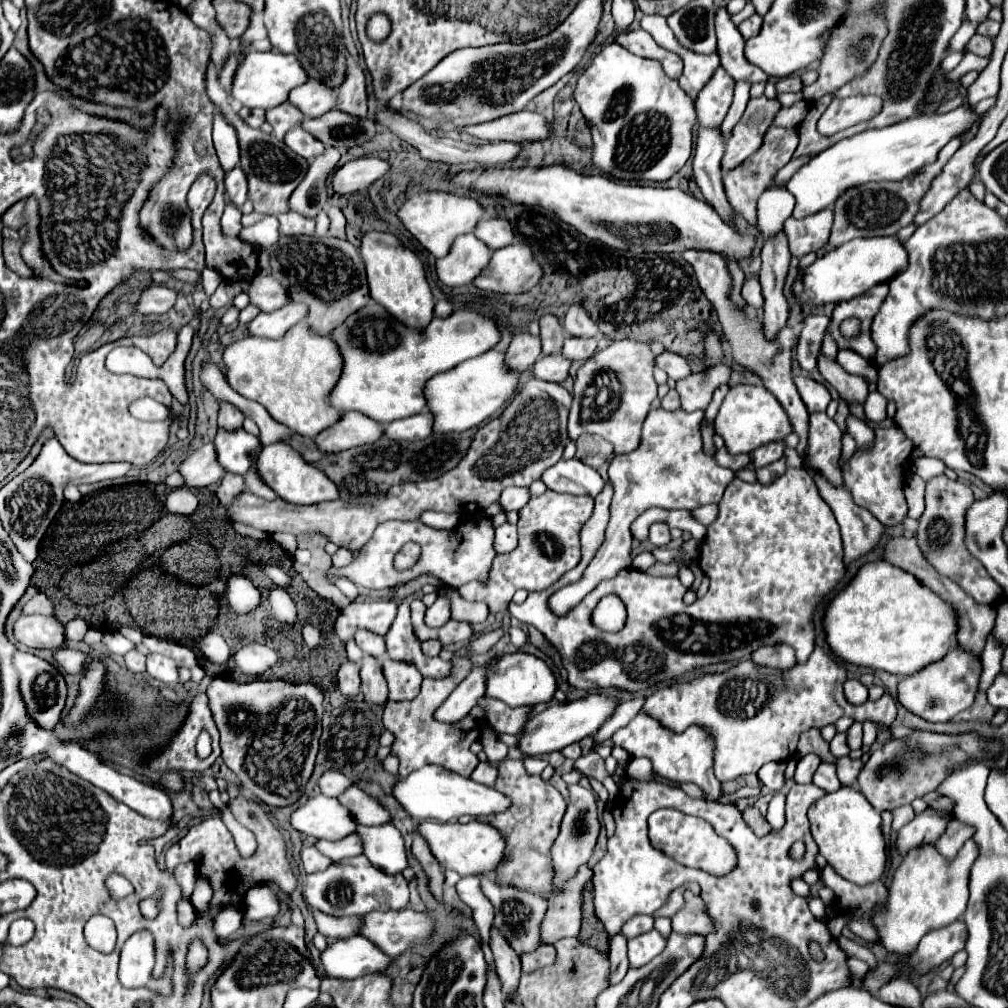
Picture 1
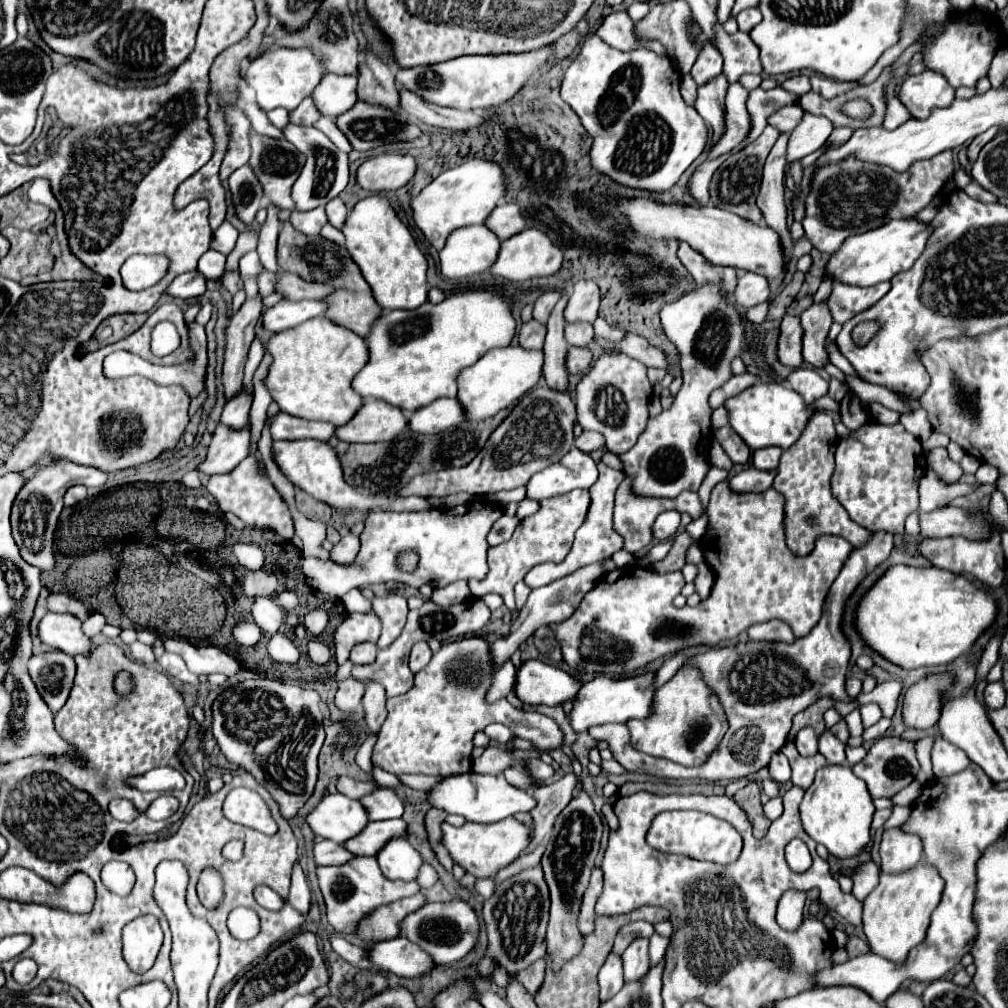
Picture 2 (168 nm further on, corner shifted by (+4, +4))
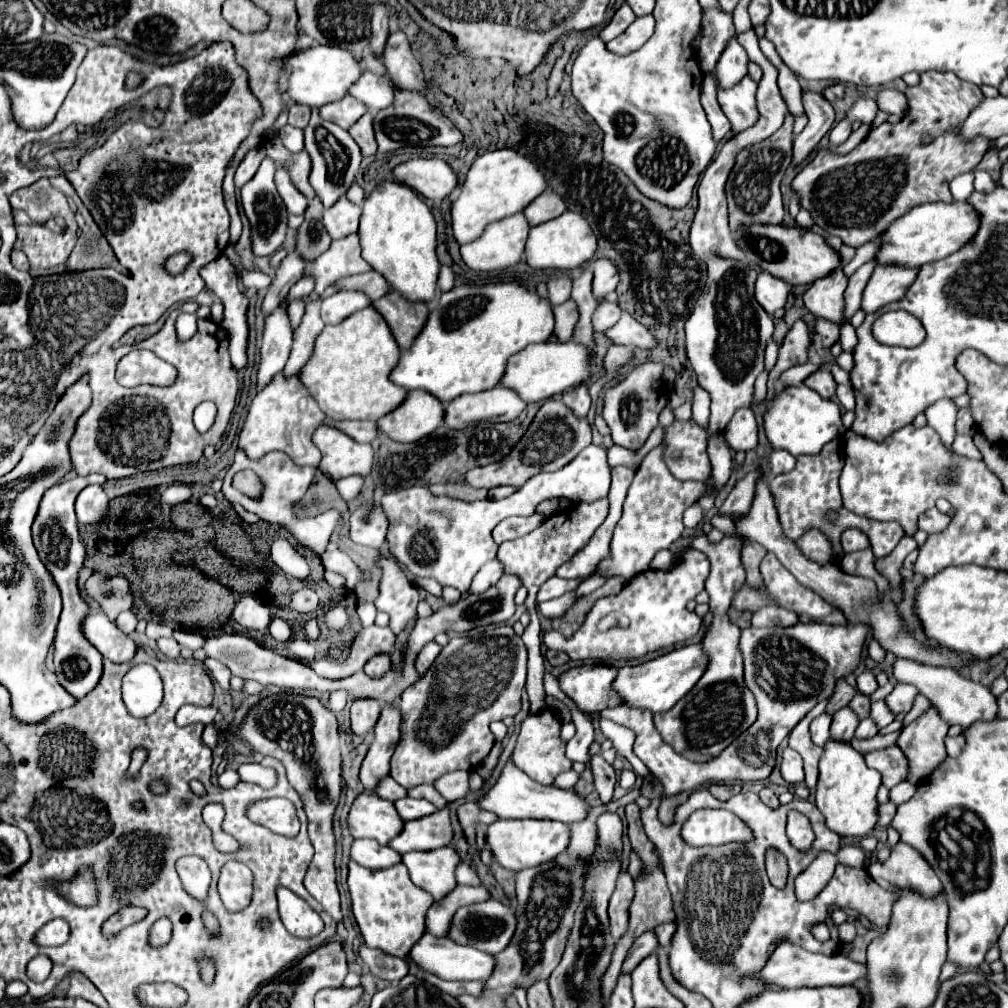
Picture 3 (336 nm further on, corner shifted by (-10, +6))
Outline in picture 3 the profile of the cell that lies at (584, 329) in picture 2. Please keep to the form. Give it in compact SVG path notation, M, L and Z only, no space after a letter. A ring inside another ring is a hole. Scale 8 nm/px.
M603 302L597 306L595 314L593 314L593 330L599 334L605 334L611 326L617 324L621 316L621 308L613 302Z

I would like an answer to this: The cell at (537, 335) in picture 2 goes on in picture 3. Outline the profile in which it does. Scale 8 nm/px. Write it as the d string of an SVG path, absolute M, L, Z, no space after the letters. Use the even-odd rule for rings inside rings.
M567 300L565 304L553 306L553 314L555 314L555 330L553 330L553 336L559 342L571 340L573 326L575 326L575 302L573 300Z

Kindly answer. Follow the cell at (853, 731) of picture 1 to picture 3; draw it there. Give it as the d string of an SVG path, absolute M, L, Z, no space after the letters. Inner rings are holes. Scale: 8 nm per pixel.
M873 702L871 704L871 716L869 716L879 728L885 728L887 724L891 724L895 720L895 716L891 712L887 712L885 702Z

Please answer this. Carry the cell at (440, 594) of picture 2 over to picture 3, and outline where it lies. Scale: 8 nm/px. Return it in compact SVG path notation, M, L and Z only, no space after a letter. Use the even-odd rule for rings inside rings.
M499 560L487 562L487 564L477 572L477 576L473 578L467 594L469 594L469 596L477 596L477 594L485 592L485 590L487 590L489 586L493 586L501 576L503 576L503 568L501 568Z

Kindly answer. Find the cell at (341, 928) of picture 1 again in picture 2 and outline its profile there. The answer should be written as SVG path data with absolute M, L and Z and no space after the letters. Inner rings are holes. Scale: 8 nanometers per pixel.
M415 894L411 898L403 898L399 902L393 902L389 906L379 906L371 916L361 920L361 926L357 930L357 938L365 942L375 940L389 940L397 938L401 932L401 922L413 912L419 910L427 898L423 894Z

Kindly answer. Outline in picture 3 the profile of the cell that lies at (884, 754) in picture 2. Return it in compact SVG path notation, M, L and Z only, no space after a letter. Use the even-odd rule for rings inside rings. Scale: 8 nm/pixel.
M899 746L869 752L865 754L865 762L869 768L877 770L883 776L883 786L889 790L909 776L909 760L903 750L899 750Z

